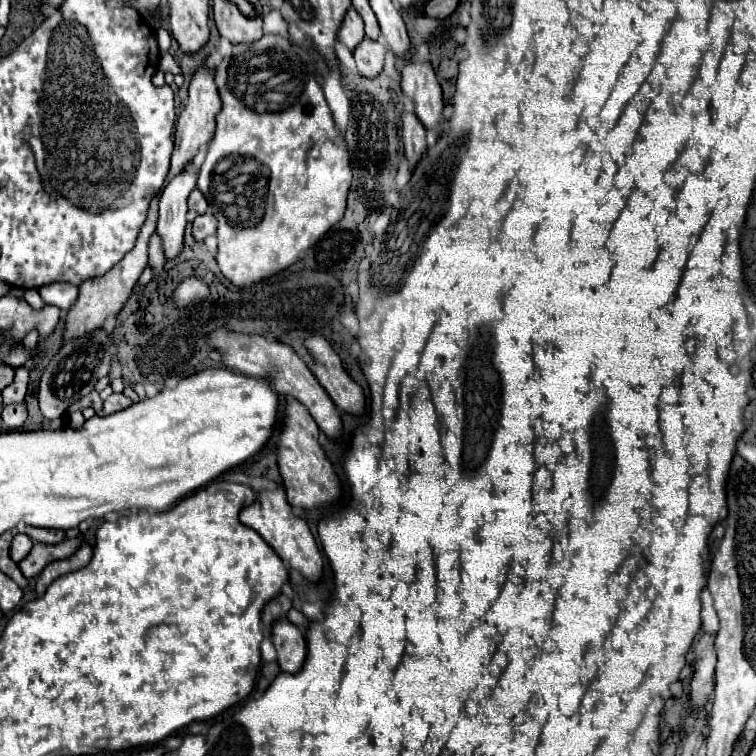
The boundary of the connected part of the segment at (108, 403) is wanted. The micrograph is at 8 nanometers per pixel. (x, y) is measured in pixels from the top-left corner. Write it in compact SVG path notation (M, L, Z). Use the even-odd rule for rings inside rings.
M112 394L110 398L104 400L104 414L114 414L114 412L120 412L128 406L132 406L134 402L130 398L126 398L124 394Z

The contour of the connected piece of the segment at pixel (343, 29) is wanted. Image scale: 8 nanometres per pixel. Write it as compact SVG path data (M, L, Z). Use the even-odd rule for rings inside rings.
M350 6L350 8L346 10L346 18L342 20L342 26L340 26L340 30L338 30L338 40L352 50L362 38L364 38L362 18L358 18L358 12Z

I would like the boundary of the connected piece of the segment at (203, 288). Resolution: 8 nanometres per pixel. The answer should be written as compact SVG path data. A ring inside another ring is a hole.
M192 276L192 278L186 278L186 280L178 286L178 290L174 292L172 300L174 300L174 306L186 308L186 306L190 306L190 304L194 304L194 302L198 302L198 300L204 300L208 294L210 294L210 292L208 292L208 286L206 286L200 278Z

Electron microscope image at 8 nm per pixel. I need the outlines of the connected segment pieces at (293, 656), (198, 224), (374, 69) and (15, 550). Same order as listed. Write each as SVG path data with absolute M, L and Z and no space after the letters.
M276 620L272 624L272 644L276 646L278 666L282 672L298 672L306 660L306 638L288 620Z
M202 214L202 216L196 216L196 220L192 222L192 236L200 242L204 240L206 236L214 234L216 232L216 218L212 214Z
M364 38L364 40L354 48L356 66L358 66L360 74L366 76L366 78L378 76L378 72L380 72L382 66L384 66L384 56L386 56L386 48L384 48L378 40Z
M16 534L16 536L12 538L10 556L12 556L14 562L20 562L30 550L32 550L32 542L30 542L30 538L26 538L24 534Z

